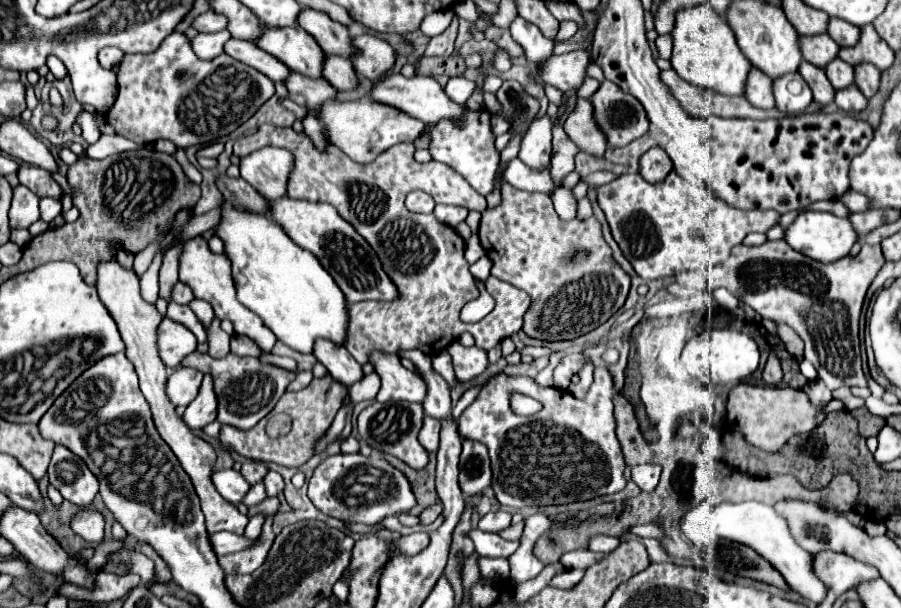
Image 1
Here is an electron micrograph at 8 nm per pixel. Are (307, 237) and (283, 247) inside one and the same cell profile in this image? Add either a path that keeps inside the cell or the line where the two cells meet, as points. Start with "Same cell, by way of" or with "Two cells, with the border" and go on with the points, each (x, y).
Two cells, with the border (270, 215), (271, 219), (280, 224), (284, 232), (300, 248), (309, 250), (317, 256), (322, 266), (336, 281), (349, 304)

